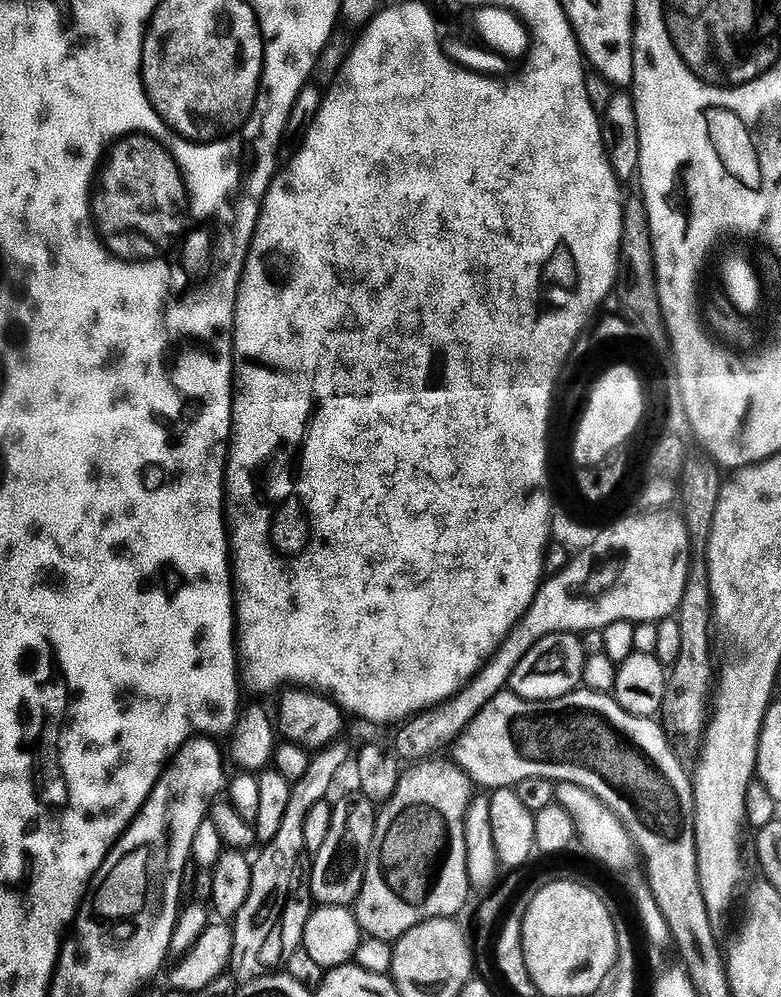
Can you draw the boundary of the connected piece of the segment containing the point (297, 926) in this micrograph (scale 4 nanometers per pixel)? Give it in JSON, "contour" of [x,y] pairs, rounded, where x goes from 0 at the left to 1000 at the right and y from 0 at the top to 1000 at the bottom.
{"contour":[[[431,740],[398,759],[392,776],[374,786],[371,808],[366,808],[366,820],[356,837],[337,848],[338,856],[323,868],[324,884],[320,897],[309,915],[301,919],[297,931],[297,966],[301,978],[309,984],[329,983],[355,974],[365,966],[359,960],[359,943],[374,943],[374,951],[382,954],[389,945],[392,925],[402,914],[398,890],[379,887],[379,879],[392,879],[392,854],[384,834],[391,831],[392,818],[399,809],[421,801],[420,793],[446,766],[446,750],[439,741]]]}

